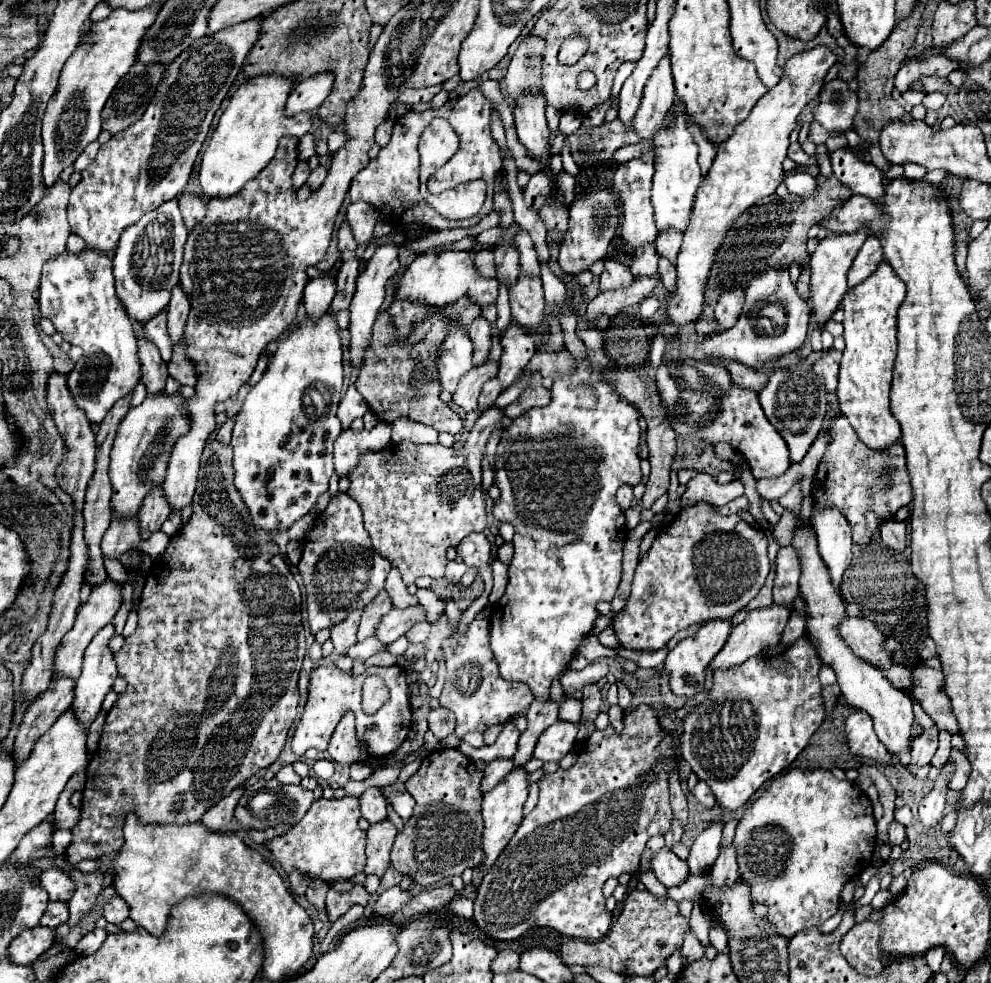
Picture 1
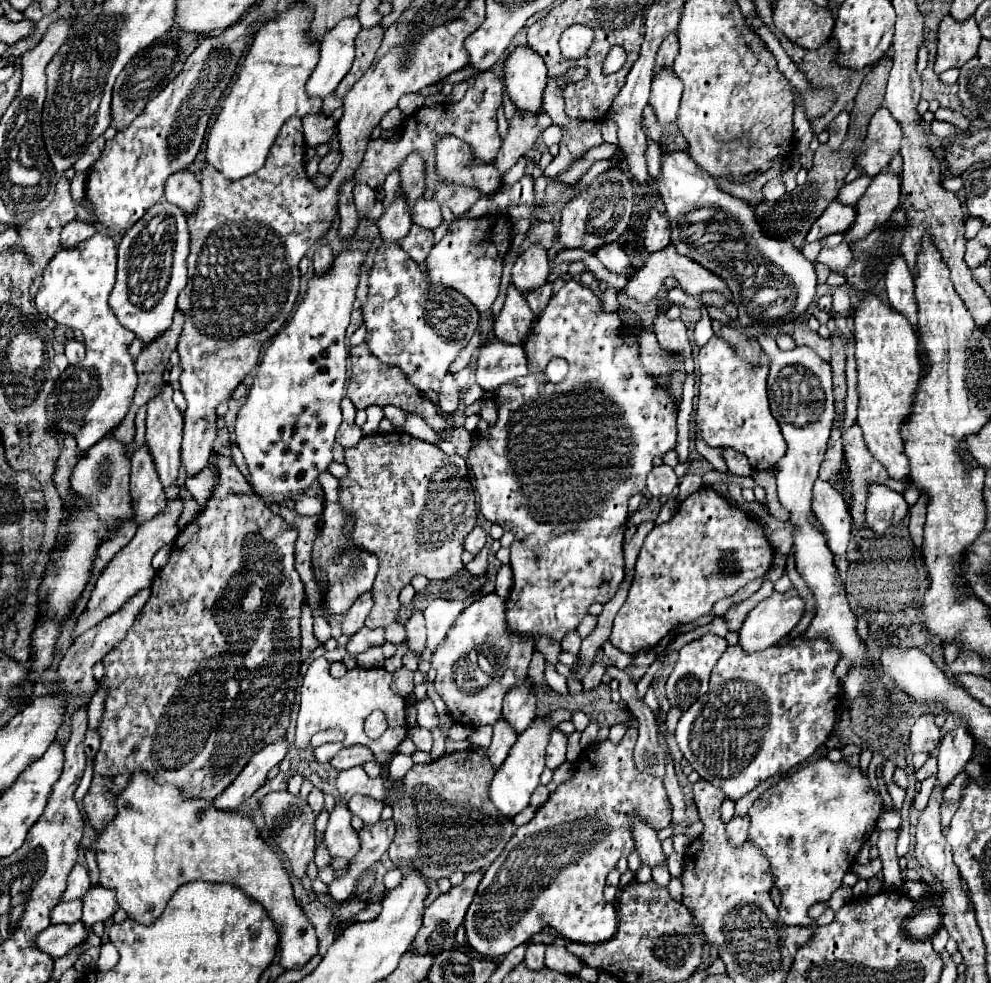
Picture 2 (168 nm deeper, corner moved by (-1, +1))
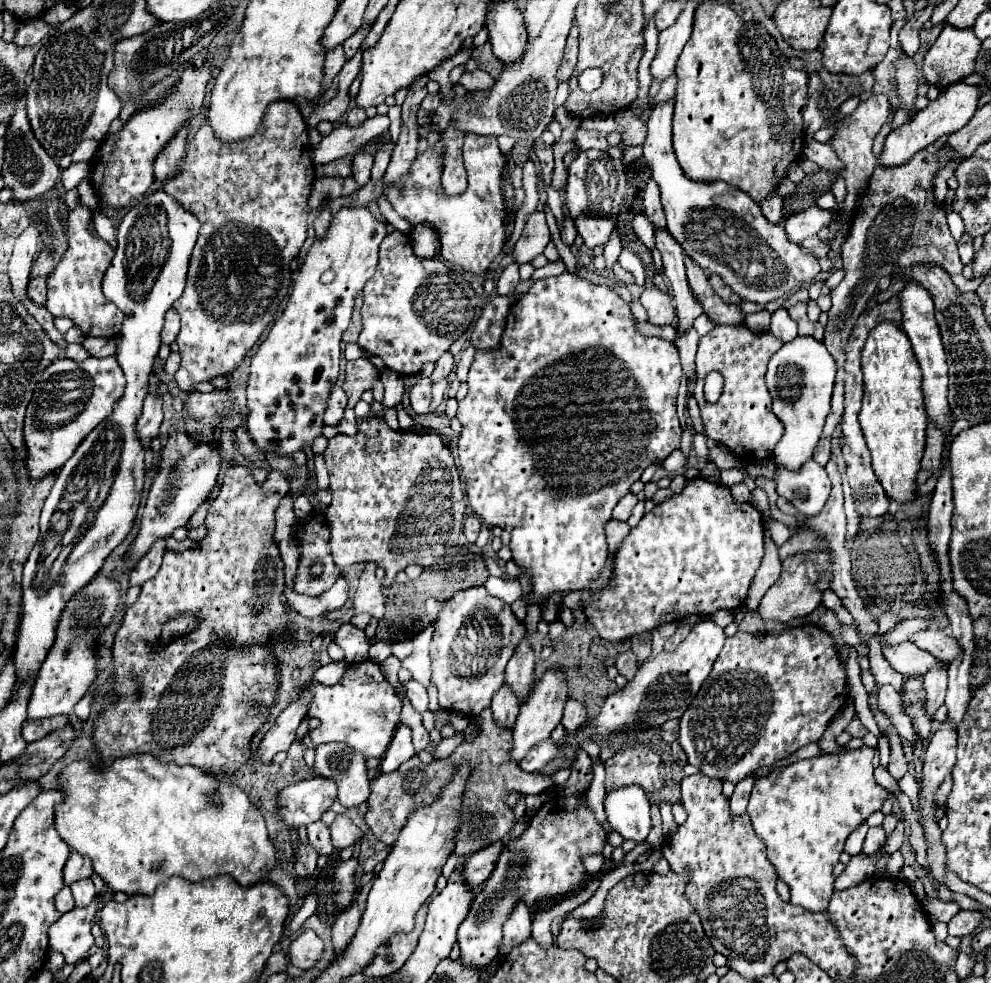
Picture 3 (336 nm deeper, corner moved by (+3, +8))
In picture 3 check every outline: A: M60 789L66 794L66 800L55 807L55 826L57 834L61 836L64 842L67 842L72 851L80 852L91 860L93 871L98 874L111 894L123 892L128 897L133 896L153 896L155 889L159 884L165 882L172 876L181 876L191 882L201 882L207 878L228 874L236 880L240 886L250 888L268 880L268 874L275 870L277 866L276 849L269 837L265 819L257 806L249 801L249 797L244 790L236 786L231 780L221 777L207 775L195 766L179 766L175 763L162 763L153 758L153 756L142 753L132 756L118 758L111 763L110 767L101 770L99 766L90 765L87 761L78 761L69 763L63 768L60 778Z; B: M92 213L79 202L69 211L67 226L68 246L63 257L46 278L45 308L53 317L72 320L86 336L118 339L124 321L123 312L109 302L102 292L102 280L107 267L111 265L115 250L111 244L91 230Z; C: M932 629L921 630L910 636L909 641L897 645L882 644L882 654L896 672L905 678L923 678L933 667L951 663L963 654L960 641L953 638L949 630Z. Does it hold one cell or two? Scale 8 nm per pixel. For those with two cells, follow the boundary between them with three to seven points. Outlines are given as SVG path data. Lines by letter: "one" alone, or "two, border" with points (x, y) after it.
A: one
B: one
C: two, border (909, 641), (928, 651), (941, 663)

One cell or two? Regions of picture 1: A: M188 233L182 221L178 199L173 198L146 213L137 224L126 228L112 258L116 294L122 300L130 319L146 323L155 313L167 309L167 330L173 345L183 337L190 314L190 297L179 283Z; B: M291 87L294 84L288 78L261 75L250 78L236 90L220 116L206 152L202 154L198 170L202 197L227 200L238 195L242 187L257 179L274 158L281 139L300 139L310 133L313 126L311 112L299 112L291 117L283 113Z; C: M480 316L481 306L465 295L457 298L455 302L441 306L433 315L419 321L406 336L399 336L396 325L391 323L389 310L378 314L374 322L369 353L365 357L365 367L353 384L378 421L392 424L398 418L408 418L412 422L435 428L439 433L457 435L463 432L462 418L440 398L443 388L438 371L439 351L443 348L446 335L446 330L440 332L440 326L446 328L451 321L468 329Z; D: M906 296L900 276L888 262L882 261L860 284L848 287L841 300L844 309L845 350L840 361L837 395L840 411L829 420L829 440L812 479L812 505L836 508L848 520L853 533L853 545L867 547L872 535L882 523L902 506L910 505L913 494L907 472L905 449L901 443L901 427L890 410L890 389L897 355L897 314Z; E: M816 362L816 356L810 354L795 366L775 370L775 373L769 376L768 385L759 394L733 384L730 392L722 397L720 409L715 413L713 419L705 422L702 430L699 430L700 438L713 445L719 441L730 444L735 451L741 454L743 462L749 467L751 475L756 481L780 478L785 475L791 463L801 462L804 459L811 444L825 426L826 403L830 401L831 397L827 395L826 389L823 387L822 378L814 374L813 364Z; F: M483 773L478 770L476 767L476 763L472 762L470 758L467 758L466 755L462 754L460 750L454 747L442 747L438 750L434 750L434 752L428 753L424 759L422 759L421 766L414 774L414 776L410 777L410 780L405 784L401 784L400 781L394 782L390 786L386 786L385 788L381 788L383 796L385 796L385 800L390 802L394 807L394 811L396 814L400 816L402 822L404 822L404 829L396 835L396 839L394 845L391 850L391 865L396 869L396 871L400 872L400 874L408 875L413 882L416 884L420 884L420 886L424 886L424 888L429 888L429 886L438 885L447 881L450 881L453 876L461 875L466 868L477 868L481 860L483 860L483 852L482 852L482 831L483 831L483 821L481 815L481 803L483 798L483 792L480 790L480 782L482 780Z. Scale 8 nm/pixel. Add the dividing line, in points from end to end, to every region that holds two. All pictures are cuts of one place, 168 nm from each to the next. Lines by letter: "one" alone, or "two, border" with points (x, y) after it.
A: two, border (178, 283), (170, 290), (167, 308)
B: one
C: one
D: two, border (839, 413), (845, 417), (859, 438), (870, 447), (879, 449), (896, 440), (900, 441)
E: two, border (759, 394), (758, 401), (765, 418), (781, 435), (787, 446), (791, 462)
F: two, border (405, 785), (405, 789), (415, 801), (415, 806), (412, 810), (412, 815), (404, 823)

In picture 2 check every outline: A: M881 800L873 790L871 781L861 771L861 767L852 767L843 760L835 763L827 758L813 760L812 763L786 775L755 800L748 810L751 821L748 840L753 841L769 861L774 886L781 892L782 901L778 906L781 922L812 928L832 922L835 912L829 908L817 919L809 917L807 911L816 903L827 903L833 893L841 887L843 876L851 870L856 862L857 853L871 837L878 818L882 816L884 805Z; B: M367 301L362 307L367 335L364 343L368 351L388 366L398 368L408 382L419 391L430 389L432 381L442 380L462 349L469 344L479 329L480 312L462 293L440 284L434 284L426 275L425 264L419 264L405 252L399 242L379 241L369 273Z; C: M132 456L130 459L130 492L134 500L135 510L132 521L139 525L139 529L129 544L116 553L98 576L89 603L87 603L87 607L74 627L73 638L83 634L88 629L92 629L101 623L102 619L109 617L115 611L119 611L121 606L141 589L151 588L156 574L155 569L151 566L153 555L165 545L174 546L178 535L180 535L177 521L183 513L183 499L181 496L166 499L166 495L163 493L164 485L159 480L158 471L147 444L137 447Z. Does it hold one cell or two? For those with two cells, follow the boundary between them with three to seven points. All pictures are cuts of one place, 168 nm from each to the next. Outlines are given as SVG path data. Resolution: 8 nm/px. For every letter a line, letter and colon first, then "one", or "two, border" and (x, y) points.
A: one
B: one
C: two, border (166, 499), (161, 508), (139, 526)

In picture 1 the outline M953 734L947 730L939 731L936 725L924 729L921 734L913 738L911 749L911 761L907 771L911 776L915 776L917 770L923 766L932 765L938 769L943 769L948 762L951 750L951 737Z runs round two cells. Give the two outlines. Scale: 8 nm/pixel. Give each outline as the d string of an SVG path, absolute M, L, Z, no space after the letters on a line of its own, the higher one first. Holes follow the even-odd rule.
M936 725L924 729L921 734L913 738L911 749L911 761L907 767L907 771L911 776L915 776L917 770L923 766L930 765L932 757L939 745L939 729Z
M947 730L939 731L939 745L936 753L934 753L934 757L932 757L932 760L930 761L930 765L941 770L943 769L943 767L945 767L945 764L948 762L949 759L951 759L950 739L952 736L953 734L948 733Z

